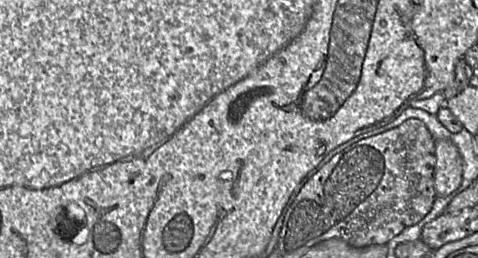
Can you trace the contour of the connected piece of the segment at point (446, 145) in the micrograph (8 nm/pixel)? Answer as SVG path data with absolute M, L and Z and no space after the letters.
M449 139L435 141L434 189L436 196L446 197L462 182L462 157Z

